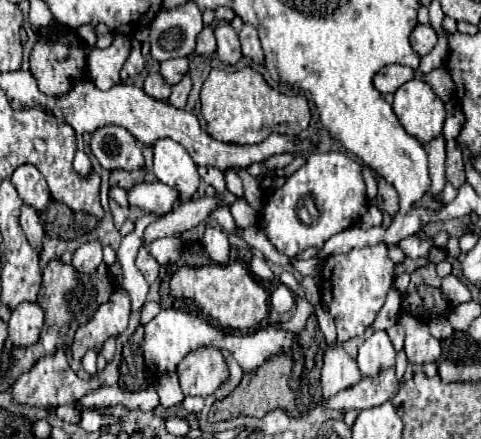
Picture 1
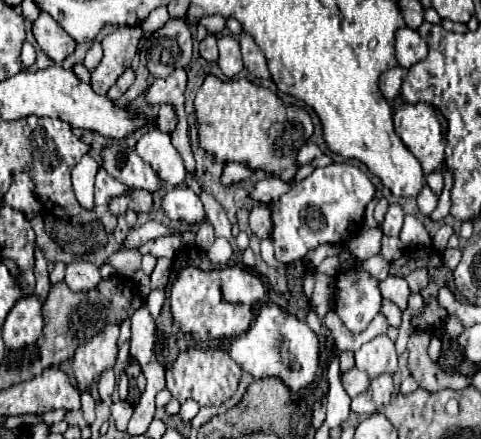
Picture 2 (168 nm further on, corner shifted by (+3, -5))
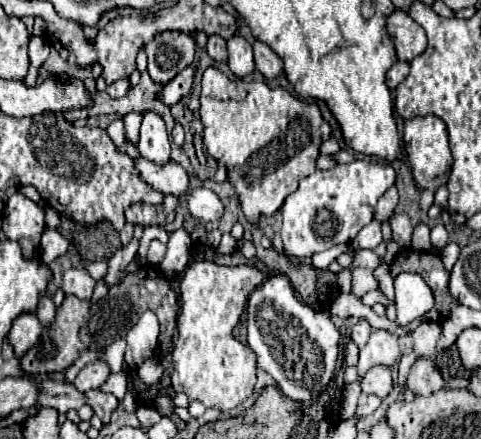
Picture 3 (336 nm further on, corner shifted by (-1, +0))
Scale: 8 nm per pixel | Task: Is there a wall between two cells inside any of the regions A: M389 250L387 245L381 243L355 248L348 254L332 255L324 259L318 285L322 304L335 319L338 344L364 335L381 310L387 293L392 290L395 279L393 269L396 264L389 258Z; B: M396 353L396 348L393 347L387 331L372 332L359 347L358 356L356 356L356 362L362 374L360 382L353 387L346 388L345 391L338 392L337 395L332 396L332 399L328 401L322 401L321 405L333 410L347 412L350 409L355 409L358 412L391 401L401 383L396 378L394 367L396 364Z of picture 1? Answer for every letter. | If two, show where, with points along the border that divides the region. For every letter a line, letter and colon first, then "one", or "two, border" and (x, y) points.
A: one
B: two, border (393, 367), (388, 367), (374, 375), (362, 377)

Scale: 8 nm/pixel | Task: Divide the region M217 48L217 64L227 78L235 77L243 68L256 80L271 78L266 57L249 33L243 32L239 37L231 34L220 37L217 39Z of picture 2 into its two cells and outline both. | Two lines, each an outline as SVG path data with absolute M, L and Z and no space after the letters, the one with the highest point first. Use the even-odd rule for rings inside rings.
M243 32L238 37L241 47L241 55L243 59L244 68L246 68L251 75L258 79L271 78L269 69L267 66L266 57L262 53L260 47L256 45L253 37L249 33Z
M231 34L220 37L217 39L217 48L219 49L217 64L222 69L222 73L227 78L238 75L244 68L238 37Z

